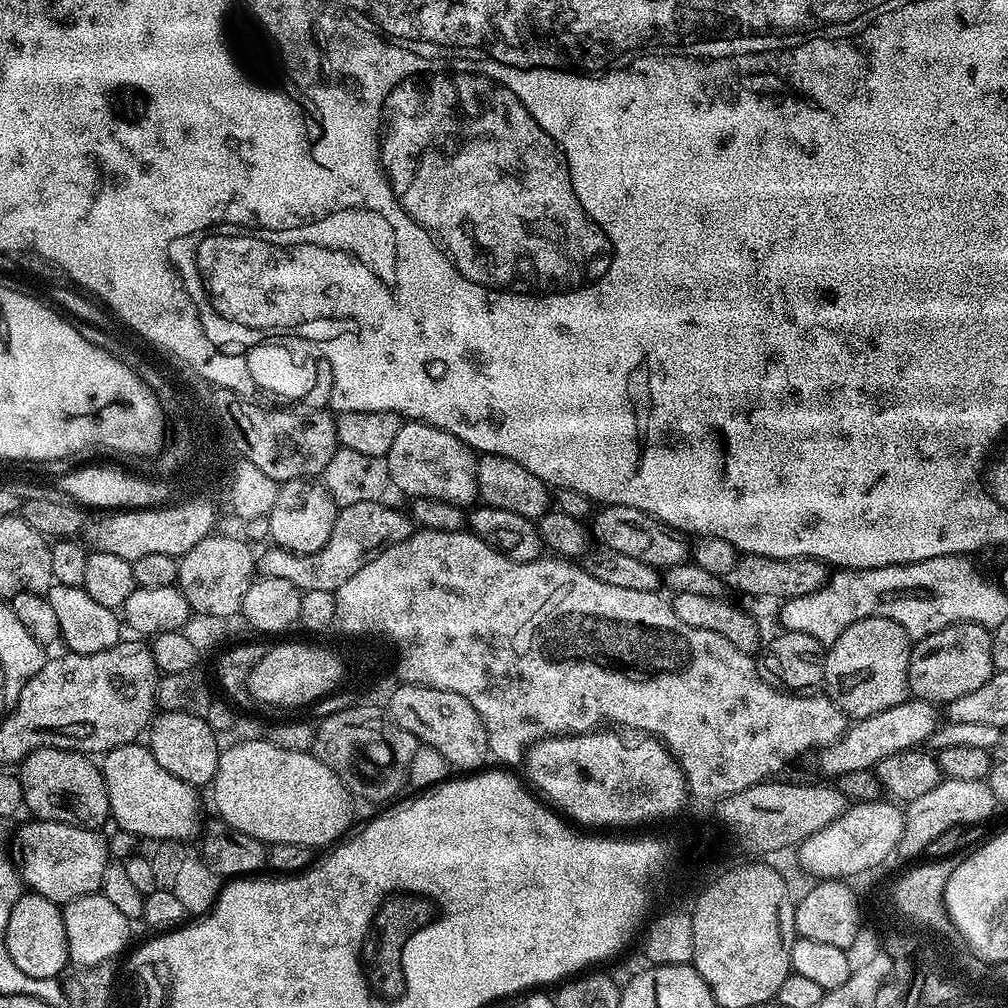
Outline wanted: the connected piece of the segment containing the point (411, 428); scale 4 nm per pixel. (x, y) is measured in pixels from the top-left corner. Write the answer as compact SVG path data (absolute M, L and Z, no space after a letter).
M419 422L401 423L387 460L391 483L398 491L405 492L408 498L438 498L461 506L471 505L477 499L477 457L473 449L446 430Z

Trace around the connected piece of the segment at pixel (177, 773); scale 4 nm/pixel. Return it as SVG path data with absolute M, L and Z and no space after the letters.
M160 712L153 719L146 734L146 747L158 758L158 766L174 778L191 784L200 790L202 786L211 785L214 774L218 770L221 745L216 745L218 734L207 724L205 717L195 716L189 712Z

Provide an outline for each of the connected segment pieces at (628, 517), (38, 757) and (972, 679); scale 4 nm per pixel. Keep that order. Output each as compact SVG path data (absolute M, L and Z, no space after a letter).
M609 504L601 507L591 517L590 532L600 539L597 541L603 547L614 550L618 554L627 554L630 558L638 558L638 562L646 562L646 566L654 566L658 570L683 564L690 556L689 541L684 541L687 540L685 533L677 532L670 525L655 520L642 510L634 510L630 506Z
M39 748L31 752L18 765L18 775L22 782L22 794L24 795L24 808L32 811L31 815L37 820L53 820L59 824L100 830L110 815L108 791L101 765L97 761L95 764L92 760L95 759L91 755L61 748Z
M948 624L942 630L930 634L926 638L912 644L912 657L908 663L908 690L917 700L927 700L937 706L946 706L954 698L962 698L962 694L970 694L970 690L978 690L982 682L986 682L994 671L992 666L992 633L980 624Z

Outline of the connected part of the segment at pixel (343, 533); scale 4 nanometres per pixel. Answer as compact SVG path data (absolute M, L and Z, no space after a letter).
M379 500L355 503L346 506L336 513L334 530L330 530L330 538L322 550L300 556L296 552L287 552L284 548L269 547L269 552L262 556L263 575L274 578L286 578L286 582L294 582L301 593L310 590L326 590L336 593L369 558L390 544L397 544L410 538L414 525L407 515L404 516L396 508L387 508L386 503Z

